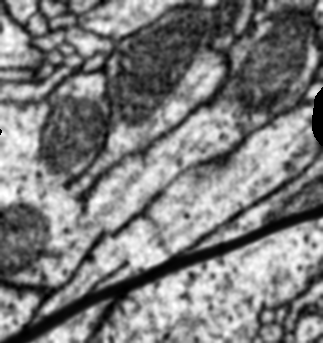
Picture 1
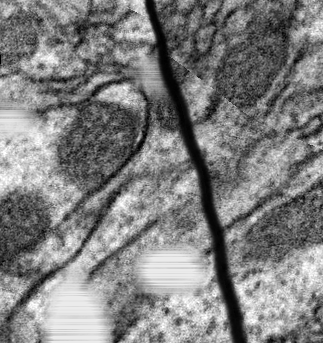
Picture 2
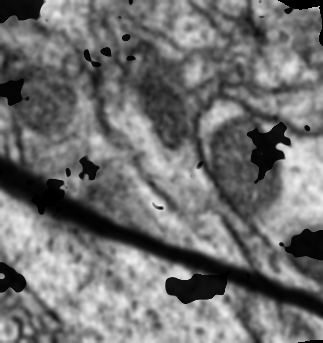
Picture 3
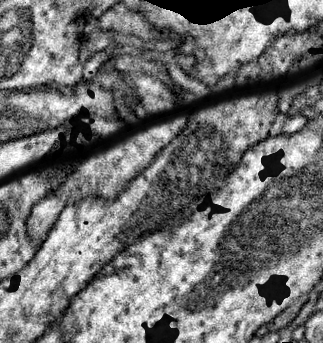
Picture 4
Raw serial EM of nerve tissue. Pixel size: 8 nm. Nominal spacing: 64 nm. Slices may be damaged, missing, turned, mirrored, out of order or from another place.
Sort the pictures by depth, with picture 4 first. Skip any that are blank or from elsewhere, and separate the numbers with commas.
4, 3, 2, 1

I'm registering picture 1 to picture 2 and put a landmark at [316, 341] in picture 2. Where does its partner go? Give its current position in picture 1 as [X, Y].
[307, 312]

